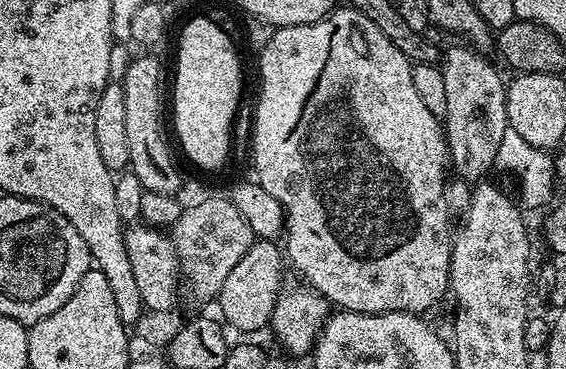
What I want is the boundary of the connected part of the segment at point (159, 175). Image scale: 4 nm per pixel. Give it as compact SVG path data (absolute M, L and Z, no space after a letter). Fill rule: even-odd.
M150 52L144 54L143 58L132 59L126 75L120 78L124 88L124 104L128 108L129 169L134 170L134 178L142 185L143 191L177 195L182 186L182 174L170 151L172 138L168 133L168 74L162 71L160 59L153 58Z

